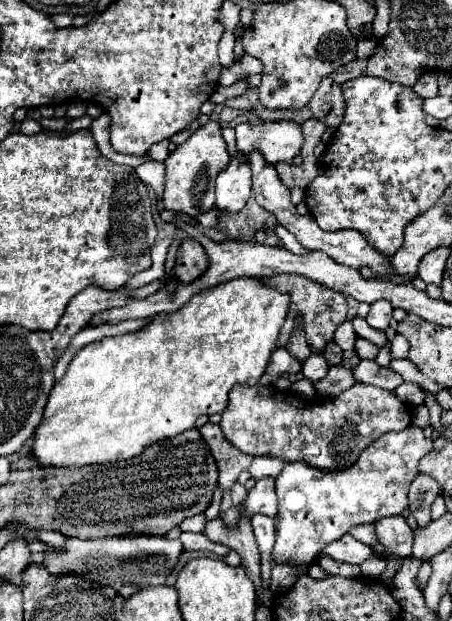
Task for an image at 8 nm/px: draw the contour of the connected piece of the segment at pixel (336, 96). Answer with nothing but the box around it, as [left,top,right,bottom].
[310,76,344,126]

